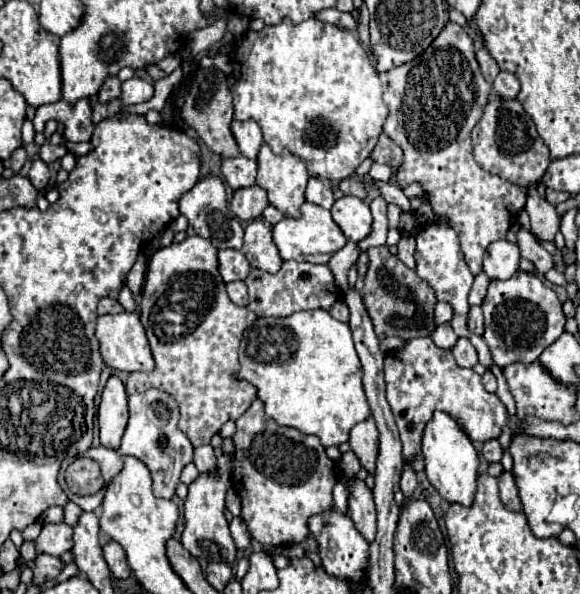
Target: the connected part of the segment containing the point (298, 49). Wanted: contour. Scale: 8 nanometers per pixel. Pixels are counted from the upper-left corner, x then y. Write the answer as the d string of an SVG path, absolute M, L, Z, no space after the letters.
M284 18L278 26L264 26L260 32L248 30L236 50L234 78L234 118L256 120L262 128L264 142L274 154L288 150L292 156L304 160L312 178L326 182L340 182L356 172L374 150L388 116L378 72L358 38L348 30L314 18L300 24Z

